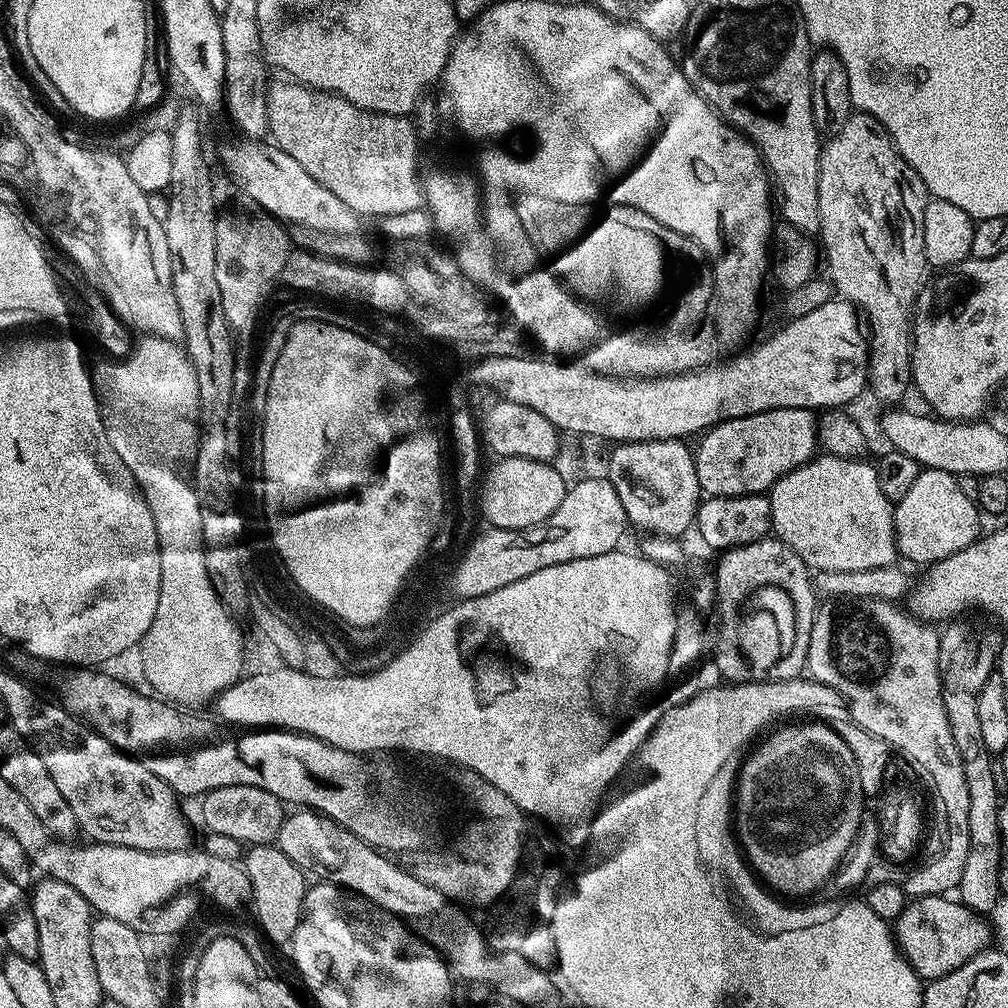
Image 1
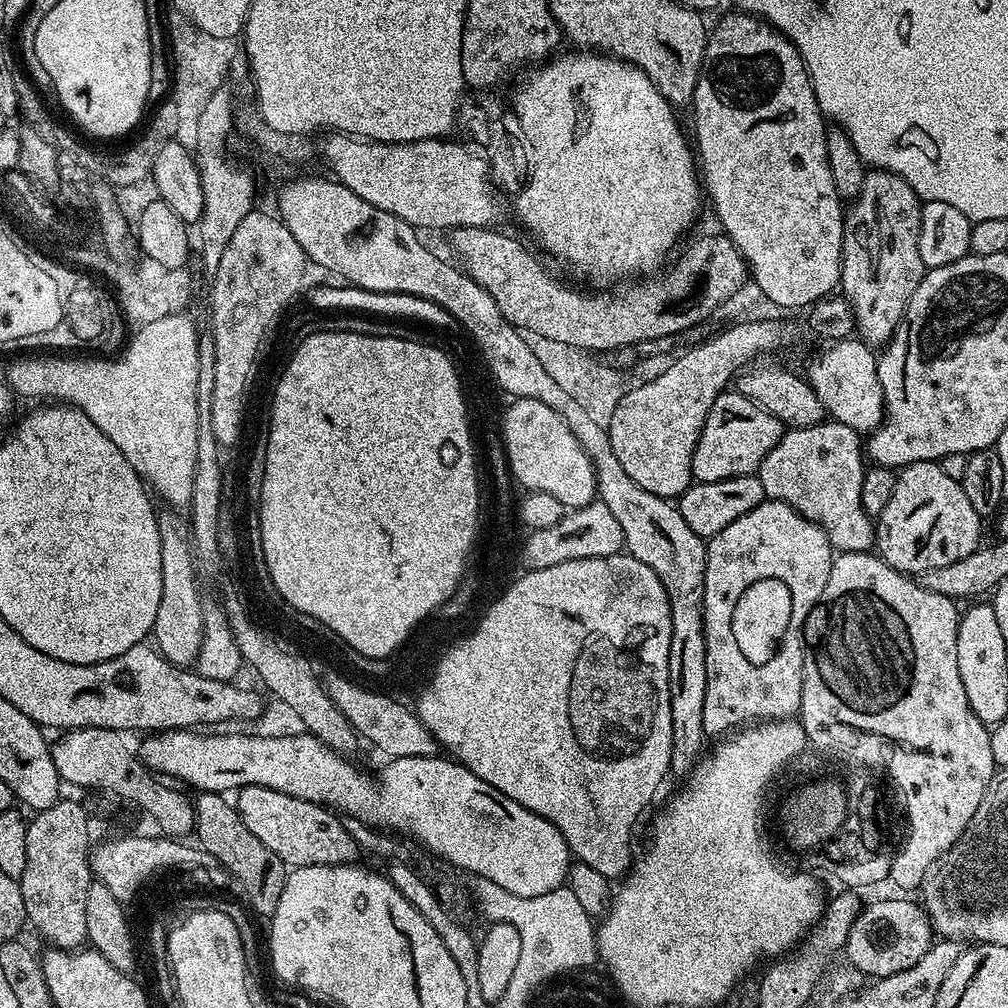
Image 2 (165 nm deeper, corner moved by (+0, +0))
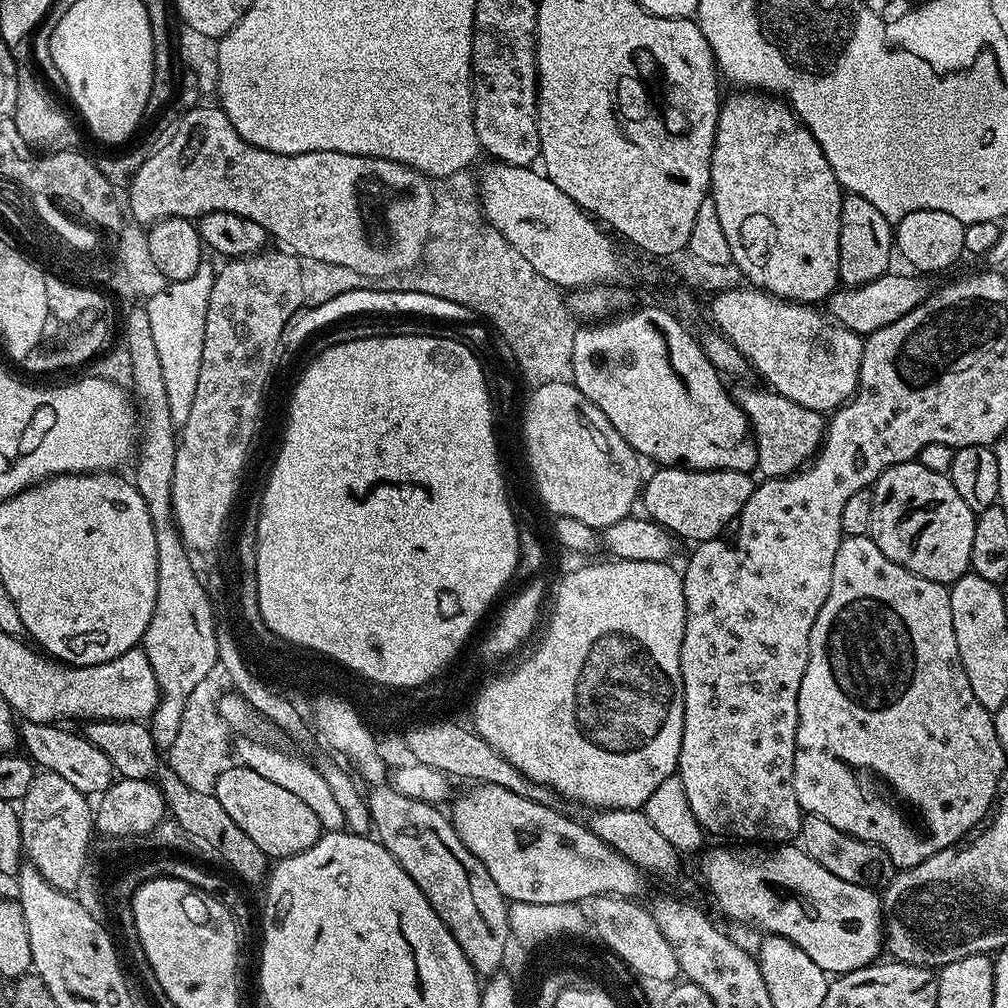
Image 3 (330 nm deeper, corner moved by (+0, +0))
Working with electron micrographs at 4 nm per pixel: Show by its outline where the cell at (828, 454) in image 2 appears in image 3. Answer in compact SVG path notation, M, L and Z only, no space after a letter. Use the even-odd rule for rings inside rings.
M740 388L734 392L734 399L746 414L748 424L752 427L752 436L756 439L756 468L764 471L763 475L768 478L787 478L793 472L799 472L815 456L824 442L826 420L821 413L798 406L798 402L790 402L790 398L782 394L760 388Z

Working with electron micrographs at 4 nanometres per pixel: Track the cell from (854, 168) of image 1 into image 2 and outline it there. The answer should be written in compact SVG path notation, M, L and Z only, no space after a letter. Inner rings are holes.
M883 170L869 171L856 199L847 205L838 288L839 291L844 291L841 292L842 298L852 311L855 335L869 346L883 346L892 339L896 327L904 318L904 311L918 282L924 277L926 269L922 262L922 254L918 254L920 206L921 201L916 193L901 176Z

